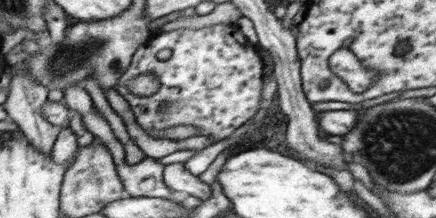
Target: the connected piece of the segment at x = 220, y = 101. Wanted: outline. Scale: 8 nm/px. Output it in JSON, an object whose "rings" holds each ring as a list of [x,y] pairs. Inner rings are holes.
{"rings":[[[237,23],[215,24],[203,28],[175,28],[173,25],[163,28],[159,35],[149,36],[145,43],[137,47],[127,70],[119,77],[116,90],[127,100],[133,110],[134,117],[139,126],[146,130],[165,130],[179,124],[203,129],[199,136],[211,135],[217,142],[229,138],[235,130],[247,122],[257,108],[261,107],[261,78],[263,78],[263,62],[259,52],[249,44],[249,40],[241,34]],[[159,50],[171,50],[171,57],[167,60],[157,58]],[[141,73],[155,73],[161,81],[159,90],[151,96],[137,96],[129,92],[127,82]],[[161,102],[167,102],[167,113],[159,114]]]}

